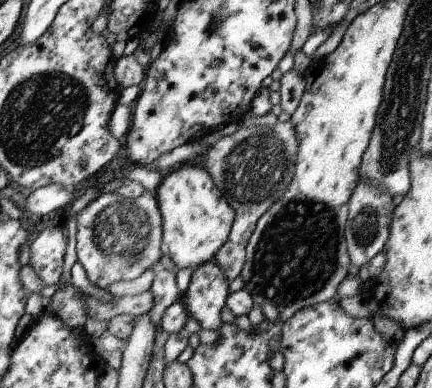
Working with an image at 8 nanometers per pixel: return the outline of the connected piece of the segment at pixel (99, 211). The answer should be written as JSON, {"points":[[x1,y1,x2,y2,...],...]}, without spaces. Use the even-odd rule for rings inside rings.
{"points":[[151,191,140,198,127,198,117,193,103,193,77,215,77,258,84,268,87,279,95,287,108,290,117,281,129,281,153,269,161,259,161,215,156,195]]}

